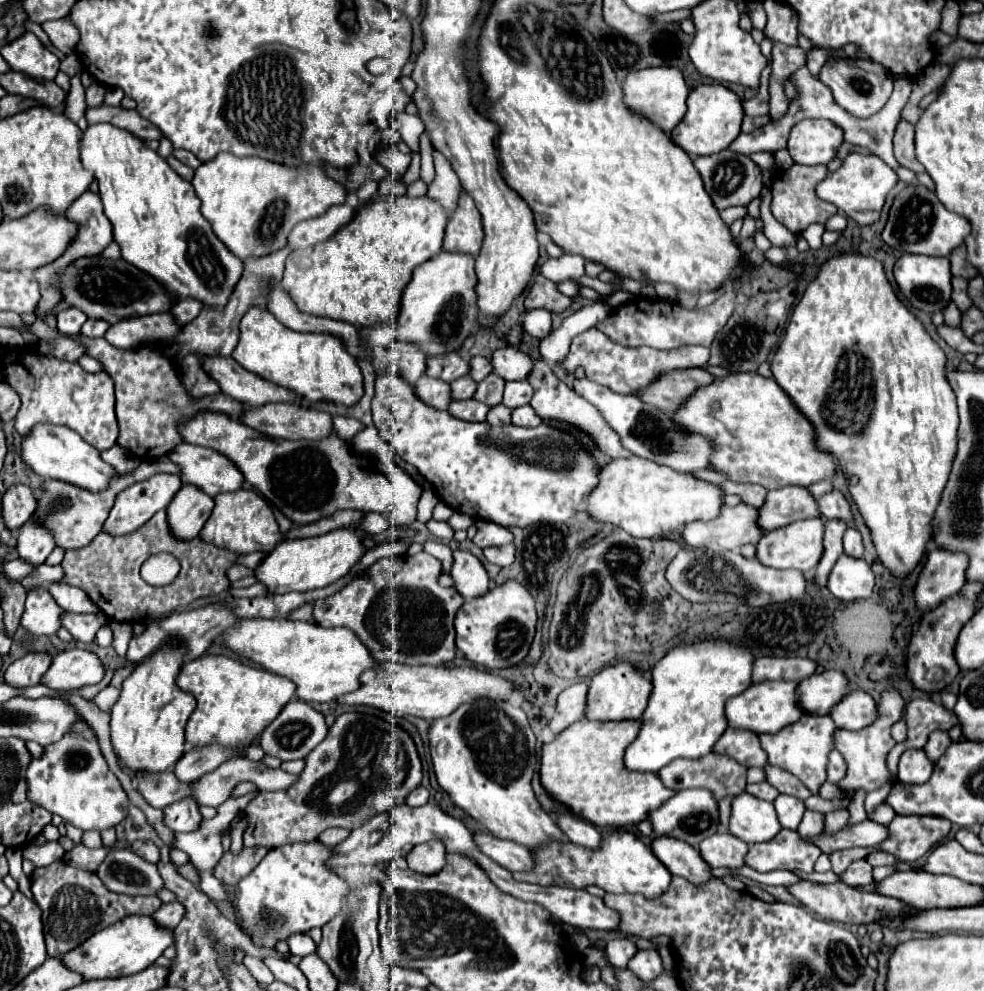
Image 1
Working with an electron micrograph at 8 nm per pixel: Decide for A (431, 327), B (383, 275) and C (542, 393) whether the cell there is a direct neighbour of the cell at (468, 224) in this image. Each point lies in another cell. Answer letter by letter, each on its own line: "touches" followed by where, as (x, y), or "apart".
A: touches (459, 252)
B: touches (444, 232)
C: apart

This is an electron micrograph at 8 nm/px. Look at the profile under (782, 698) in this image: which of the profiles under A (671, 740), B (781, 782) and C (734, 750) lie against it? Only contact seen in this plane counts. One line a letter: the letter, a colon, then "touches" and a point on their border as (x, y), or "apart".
A: touches (731, 697)
B: apart
C: touches (744, 729)

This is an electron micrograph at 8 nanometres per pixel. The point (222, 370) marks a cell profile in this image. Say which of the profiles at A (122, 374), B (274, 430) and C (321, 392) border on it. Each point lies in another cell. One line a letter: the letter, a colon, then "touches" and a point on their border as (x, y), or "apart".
A: touches (232, 397)
B: touches (270, 402)
C: touches (263, 377)

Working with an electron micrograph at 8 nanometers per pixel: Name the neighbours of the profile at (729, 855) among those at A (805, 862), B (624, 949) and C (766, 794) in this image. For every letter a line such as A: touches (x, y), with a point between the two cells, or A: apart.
A: touches (746, 854)
B: apart
C: apart

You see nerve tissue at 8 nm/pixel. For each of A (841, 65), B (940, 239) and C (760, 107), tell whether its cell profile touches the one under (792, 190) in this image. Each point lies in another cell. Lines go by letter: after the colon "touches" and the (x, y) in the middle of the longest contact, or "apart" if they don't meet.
A: apart
B: apart
C: apart

